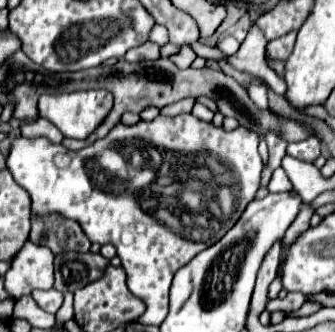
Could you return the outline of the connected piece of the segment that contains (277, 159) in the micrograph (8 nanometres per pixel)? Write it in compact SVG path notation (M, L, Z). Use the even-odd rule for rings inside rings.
M276 133L268 135L268 137L266 137L266 143L268 143L268 153L270 153L270 155L268 155L266 167L264 167L264 171L262 171L260 187L268 187L268 181L270 181L270 177L272 177L272 171L280 167L282 159L284 159L284 155L286 155L286 147L288 147L288 143L284 143Z

